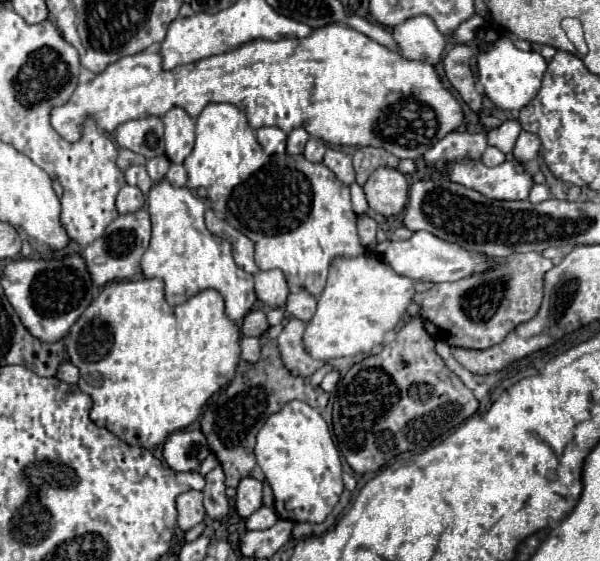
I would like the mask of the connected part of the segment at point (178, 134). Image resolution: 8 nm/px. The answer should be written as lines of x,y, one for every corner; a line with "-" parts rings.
173,107
163,115
165,123
165,155
171,163
183,163
193,149
195,121
181,107

